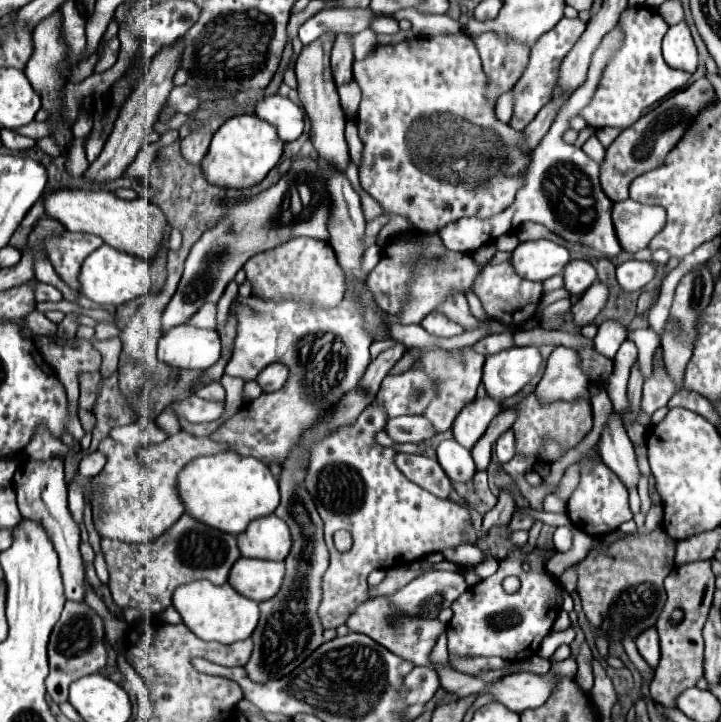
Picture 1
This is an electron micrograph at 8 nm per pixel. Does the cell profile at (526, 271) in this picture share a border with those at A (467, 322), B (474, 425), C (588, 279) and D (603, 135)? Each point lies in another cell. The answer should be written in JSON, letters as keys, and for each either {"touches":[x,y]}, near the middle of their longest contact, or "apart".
{"A":"apart","B":"apart","C":{"touches":[565,265]},"D":"apart"}

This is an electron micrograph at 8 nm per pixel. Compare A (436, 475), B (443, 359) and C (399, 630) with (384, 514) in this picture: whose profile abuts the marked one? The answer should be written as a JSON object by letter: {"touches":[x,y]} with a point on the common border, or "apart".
{"A":{"touches":[417,483]},"B":{"touches":[434,397]},"C":{"touches":[354,609]}}

